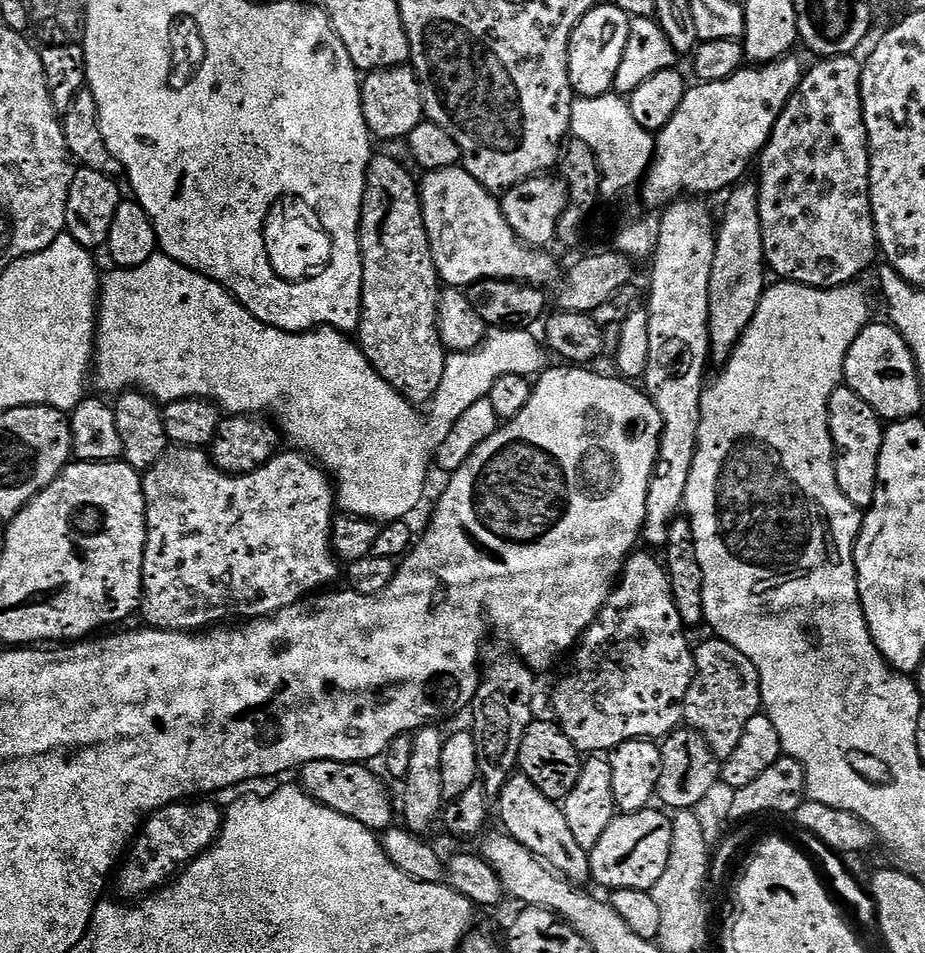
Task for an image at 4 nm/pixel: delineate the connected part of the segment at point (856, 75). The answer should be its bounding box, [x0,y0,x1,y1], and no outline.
[758,55,878,288]

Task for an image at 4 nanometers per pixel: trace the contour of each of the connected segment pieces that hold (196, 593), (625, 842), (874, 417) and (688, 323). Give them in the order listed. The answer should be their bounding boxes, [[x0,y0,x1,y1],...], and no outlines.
[[138,446,342,632],[591,808,672,892],[828,386,885,510],[642,198,717,550]]

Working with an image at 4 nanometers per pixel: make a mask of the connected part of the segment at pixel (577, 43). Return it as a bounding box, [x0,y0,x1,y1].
[568,2,629,97]

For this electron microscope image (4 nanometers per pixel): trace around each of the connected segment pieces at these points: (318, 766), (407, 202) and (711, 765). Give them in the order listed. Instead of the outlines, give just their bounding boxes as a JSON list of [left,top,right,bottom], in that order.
[[298,760,393,833],[358,155,446,406],[655,726,721,810]]

